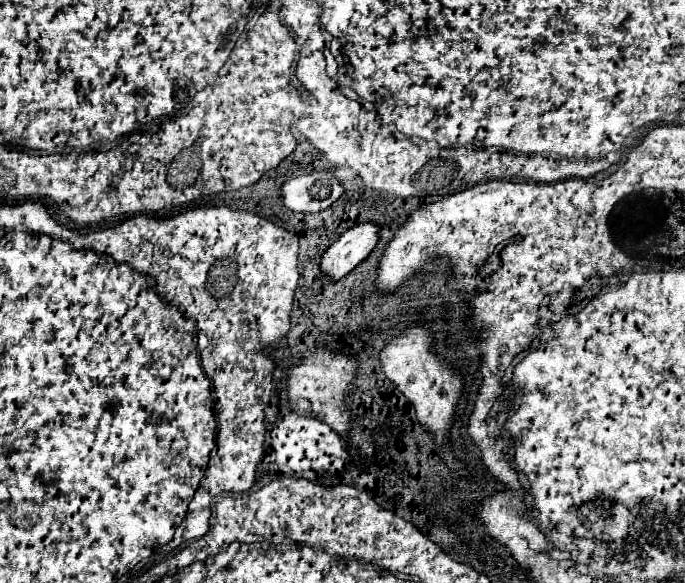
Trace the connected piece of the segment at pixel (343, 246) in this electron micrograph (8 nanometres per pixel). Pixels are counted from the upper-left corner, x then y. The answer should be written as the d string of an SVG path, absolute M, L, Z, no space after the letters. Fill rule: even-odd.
M357 224L341 234L341 238L329 246L329 250L323 252L319 260L321 272L331 280L341 280L347 272L351 272L361 260L369 256L369 252L375 248L379 234L375 224Z

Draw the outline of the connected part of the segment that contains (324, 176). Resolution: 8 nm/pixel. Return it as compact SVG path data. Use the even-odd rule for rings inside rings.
M315 172L287 180L281 192L283 206L291 212L323 212L343 194L343 188L333 174Z

